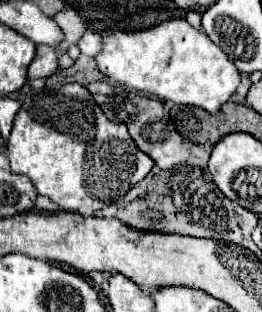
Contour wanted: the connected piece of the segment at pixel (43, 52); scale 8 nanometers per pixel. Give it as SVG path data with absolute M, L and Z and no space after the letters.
M37 46L37 54L29 66L29 80L51 76L57 70L57 54L51 46Z

